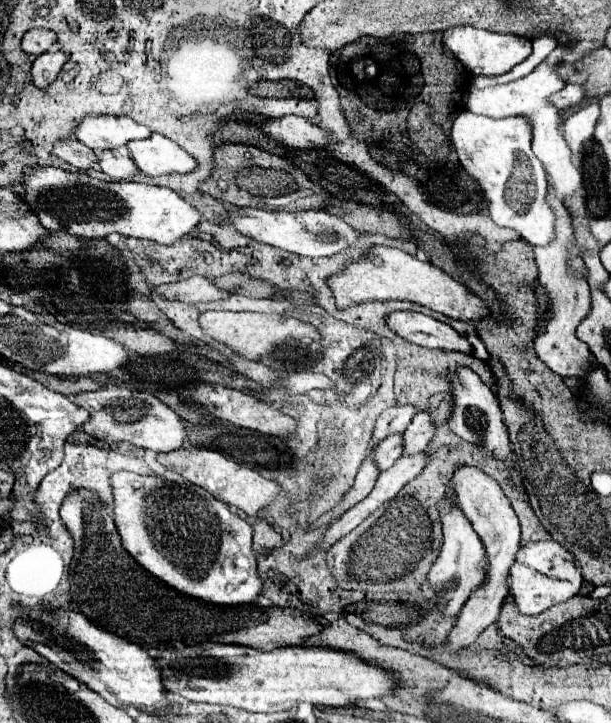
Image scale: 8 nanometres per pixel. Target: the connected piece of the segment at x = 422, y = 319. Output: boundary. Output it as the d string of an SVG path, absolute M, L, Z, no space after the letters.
M393 312L387 316L387 324L407 342L425 346L425 348L441 348L441 350L457 350L465 354L473 354L473 344L455 332L449 324L443 324L431 316L417 312Z

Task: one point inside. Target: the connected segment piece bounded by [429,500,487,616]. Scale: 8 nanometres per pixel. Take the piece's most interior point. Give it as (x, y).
(460, 568)

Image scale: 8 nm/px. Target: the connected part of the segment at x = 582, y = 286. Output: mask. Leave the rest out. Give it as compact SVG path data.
M551 184L547 186L547 204L555 212L555 240L551 240L551 244L547 244L547 246L533 246L533 252L535 252L535 262L539 266L539 284L545 288L545 292L551 298L553 316L547 322L547 332L543 336L537 336L531 344L527 344L527 348L535 350L537 358L545 366L549 366L555 374L559 374L563 378L583 376L591 366L591 362L589 362L591 352L589 352L587 344L583 344L575 336L575 328L589 314L591 294L589 294L587 280L583 280L577 272L571 270L569 250L571 250L573 226L571 226L571 220L569 220L565 206L555 198L555 192L551 192Z

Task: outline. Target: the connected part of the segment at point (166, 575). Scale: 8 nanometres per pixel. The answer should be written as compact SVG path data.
M115 472L111 486L115 498L115 526L123 546L147 572L159 576L159 580L171 584L171 588L209 604L255 604L263 590L263 580L257 574L257 562L251 550L251 526L233 514L225 502L193 484L175 484L159 476L139 476L133 472Z

